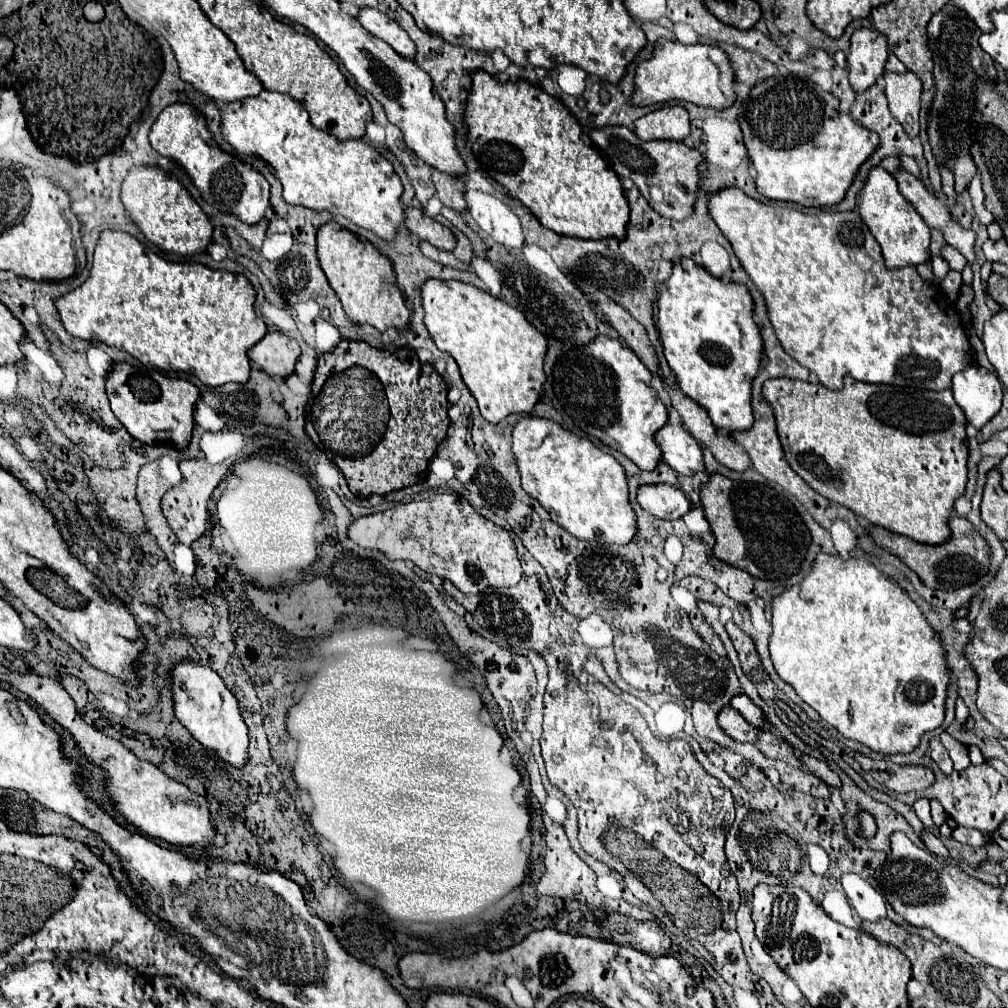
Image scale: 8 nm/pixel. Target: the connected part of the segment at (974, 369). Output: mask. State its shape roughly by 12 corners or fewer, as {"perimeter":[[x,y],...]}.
{"perimeter":[[973,363],[953,375],[953,395],[981,429],[1001,409],[995,373]]}

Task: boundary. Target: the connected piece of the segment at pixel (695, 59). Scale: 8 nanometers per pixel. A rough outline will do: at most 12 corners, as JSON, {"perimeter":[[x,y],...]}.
{"perimeter":[[659,39],[635,105],[727,109],[735,71],[717,45]]}

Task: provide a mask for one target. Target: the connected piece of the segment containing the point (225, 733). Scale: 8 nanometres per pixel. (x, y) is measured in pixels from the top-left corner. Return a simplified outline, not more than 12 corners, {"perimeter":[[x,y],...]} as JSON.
{"perimeter":[[207,665],[171,671],[175,717],[221,761],[249,763],[235,695]]}

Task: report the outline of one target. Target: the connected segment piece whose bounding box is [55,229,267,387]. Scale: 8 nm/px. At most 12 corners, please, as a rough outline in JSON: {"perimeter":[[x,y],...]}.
{"perimeter":[[105,229],[63,327],[205,385],[267,333],[245,275]]}

